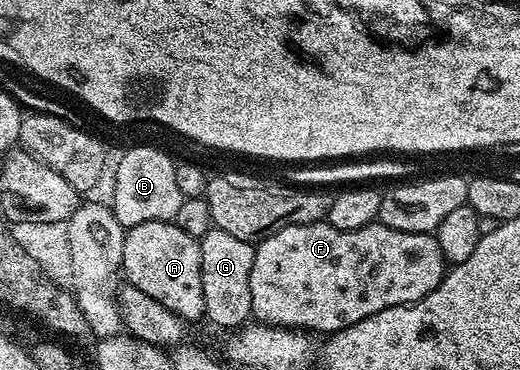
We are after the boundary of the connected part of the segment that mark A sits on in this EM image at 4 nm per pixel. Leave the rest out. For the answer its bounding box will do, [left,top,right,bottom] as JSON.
[122,221,205,323]

